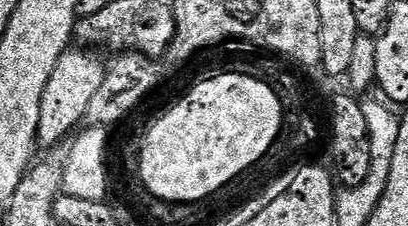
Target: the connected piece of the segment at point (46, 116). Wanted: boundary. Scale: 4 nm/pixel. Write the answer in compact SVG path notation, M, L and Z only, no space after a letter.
M68 51L61 55L61 59L57 59L57 67L53 75L49 75L49 83L45 83L45 91L41 95L41 119L37 127L40 146L58 146L63 140L68 140L67 133L76 132L75 125L84 124L85 111L89 111L89 103L101 88L107 70L108 66L103 65L101 58L90 57L87 53Z

